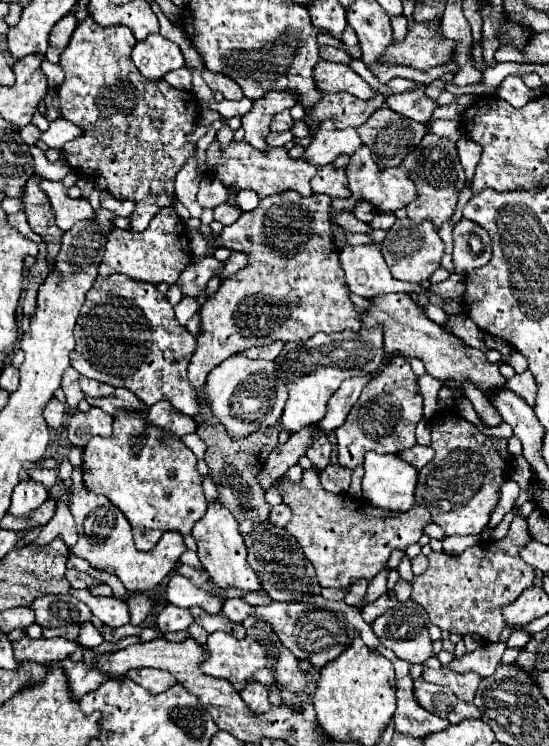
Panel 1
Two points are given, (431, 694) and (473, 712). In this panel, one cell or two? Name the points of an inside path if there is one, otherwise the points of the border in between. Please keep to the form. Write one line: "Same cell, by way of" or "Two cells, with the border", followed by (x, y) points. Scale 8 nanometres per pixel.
Two cells, with the border (447, 719), (449, 713), (453, 711), (455, 705), (457, 705), (457, 703), (460, 700)

